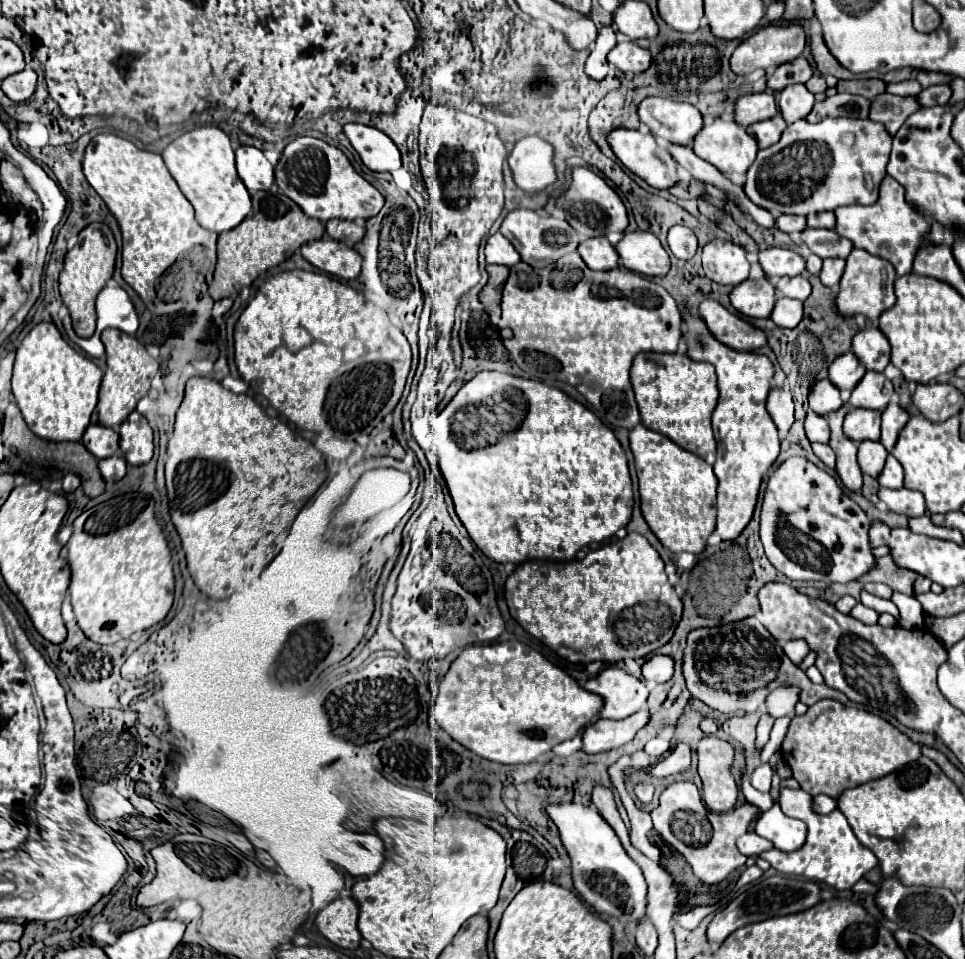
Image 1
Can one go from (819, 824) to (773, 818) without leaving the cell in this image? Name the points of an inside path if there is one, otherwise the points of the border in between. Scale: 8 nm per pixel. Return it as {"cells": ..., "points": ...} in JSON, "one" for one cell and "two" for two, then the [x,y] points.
{"cells":"two","points":[[774,848],[781,851],[794,851],[795,849],[800,849],[805,844],[806,839],[804,823],[798,819],[787,817],[781,811],[779,802]]}

